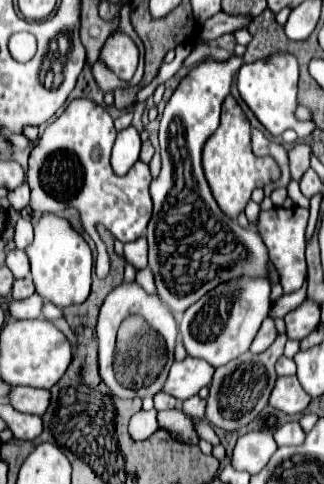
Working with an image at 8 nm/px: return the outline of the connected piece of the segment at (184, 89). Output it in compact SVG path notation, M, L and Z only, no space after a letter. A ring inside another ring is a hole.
M234 56L224 62L203 60L193 66L175 88L161 116L161 172L149 186L153 216L147 226L147 242L149 268L155 276L157 294L175 318L221 282L239 276L269 278L269 254L265 242L253 228L241 228L237 220L221 212L201 164L203 146L219 126L221 104L229 96L233 78L242 64L243 57Z

